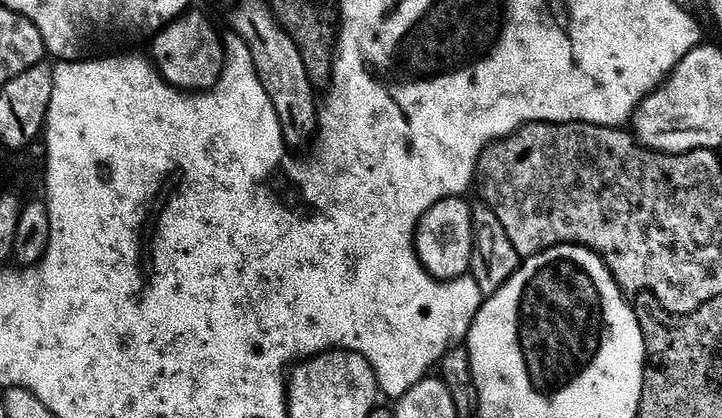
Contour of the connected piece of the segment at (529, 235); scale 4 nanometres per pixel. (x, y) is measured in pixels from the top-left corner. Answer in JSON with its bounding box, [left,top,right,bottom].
[476,124,656,273]

